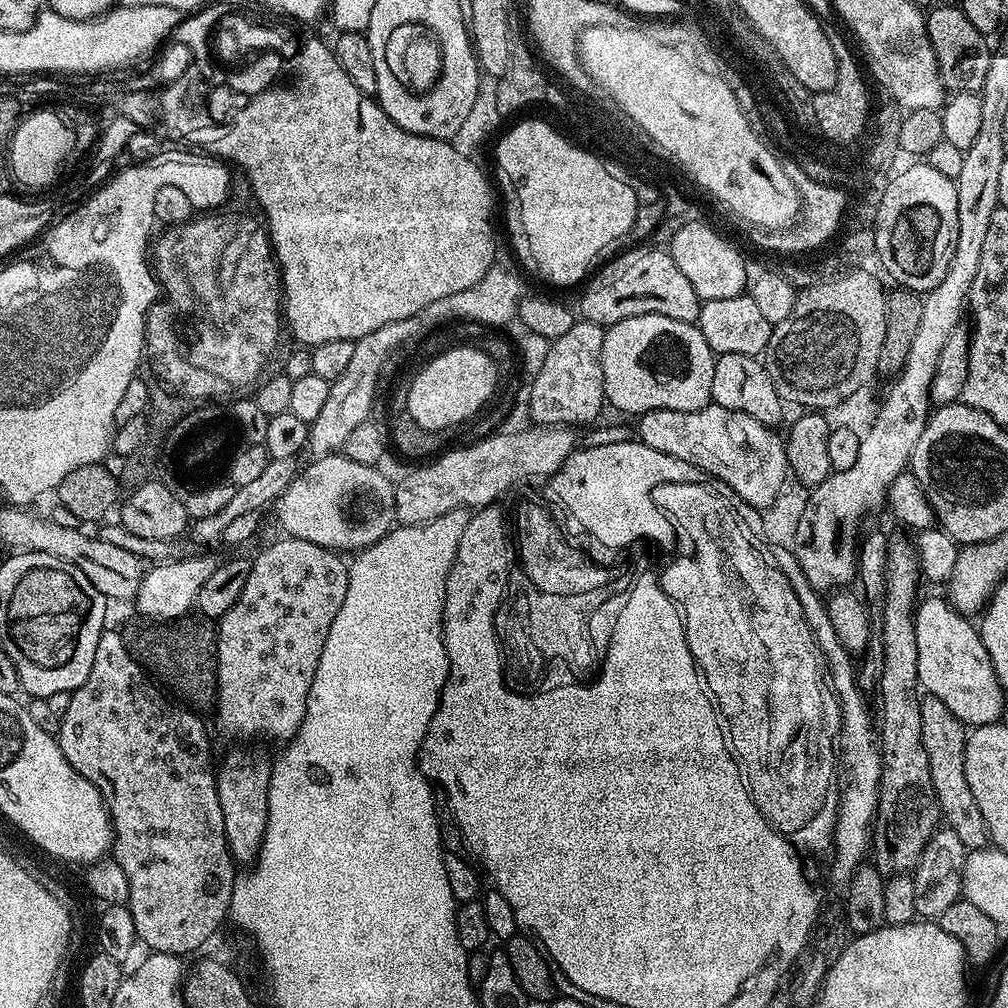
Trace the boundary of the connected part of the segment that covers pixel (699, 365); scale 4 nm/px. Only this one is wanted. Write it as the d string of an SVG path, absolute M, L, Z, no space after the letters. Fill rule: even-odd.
M642 314L607 325L602 342L604 399L620 412L697 412L712 403L717 355L696 324Z

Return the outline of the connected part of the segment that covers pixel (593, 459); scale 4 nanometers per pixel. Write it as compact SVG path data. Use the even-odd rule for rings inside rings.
M636 438L604 445L592 442L589 448L577 447L568 457L568 466L558 477L560 494L579 520L608 544L624 544L634 536L648 535L675 545L672 523L652 501L652 491L666 482L708 484L710 480L698 466L690 466L674 454L662 454Z

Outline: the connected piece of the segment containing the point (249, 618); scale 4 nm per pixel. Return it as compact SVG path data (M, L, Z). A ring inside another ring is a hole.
M285 535L284 540L276 540L269 548L261 550L252 560L252 569L250 570L250 578L246 578L246 586L242 589L242 594L238 594L238 602L234 602L234 606L230 606L230 610L226 610L226 614L221 616L216 628L216 707L214 709L214 717L220 723L220 728L228 736L233 736L236 740L252 740L255 736L261 736L264 740L280 740L279 742L287 742L295 736L297 730L302 726L304 715L306 714L306 702L310 694L310 686L314 682L314 674L320 670L320 659L322 654L328 647L328 635L330 634L330 626L334 626L334 618L338 618L338 610L342 610L342 602L346 599L346 586L348 585L348 564L343 555L337 554L331 548L323 548L314 542L306 542L299 540L293 536Z

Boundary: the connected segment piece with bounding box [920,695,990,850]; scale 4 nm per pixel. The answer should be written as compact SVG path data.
M925 695L920 701L922 714L922 746L926 746L926 758L930 762L930 778L936 791L936 801L940 807L943 823L958 834L958 842L966 850L989 847L986 820L982 818L982 810L978 810L978 802L974 802L974 794L970 794L970 786L966 783L966 726L950 710L946 710L938 698Z

